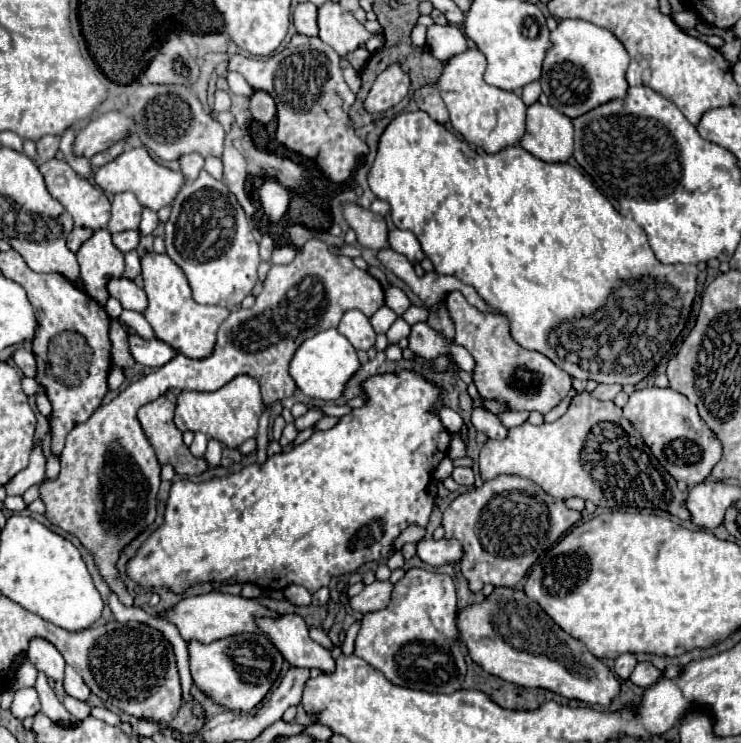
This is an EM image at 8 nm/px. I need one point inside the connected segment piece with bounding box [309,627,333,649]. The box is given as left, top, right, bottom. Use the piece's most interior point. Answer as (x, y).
(315, 633)

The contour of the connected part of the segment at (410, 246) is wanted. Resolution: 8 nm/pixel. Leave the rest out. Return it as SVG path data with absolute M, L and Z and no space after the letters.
M393 229L389 231L389 247L395 249L397 253L405 255L413 265L421 263L425 253L417 241L417 237L411 231L403 231L403 229Z

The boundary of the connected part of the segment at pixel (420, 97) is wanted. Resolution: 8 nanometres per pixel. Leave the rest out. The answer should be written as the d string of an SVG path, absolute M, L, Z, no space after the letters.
M431 83L431 85L425 85L425 87L417 89L413 99L415 99L417 107L421 111L427 111L437 123L447 123L449 111L447 111L447 107L445 107L445 103L443 103L443 99L439 95L437 83Z

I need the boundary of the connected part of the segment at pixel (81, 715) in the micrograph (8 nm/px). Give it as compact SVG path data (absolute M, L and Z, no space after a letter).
M65 697L63 705L65 705L65 709L67 709L73 717L77 717L79 721L85 719L85 717L89 717L89 713L91 713L91 707L89 707L85 701L79 701L79 699L73 699L73 697Z

